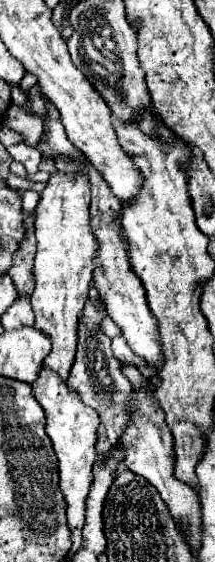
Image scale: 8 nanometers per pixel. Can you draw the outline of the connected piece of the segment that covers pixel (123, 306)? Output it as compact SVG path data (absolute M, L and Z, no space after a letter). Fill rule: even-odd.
M54 155L54 163L58 170L69 173L81 171L87 174L87 177L91 177L91 227L93 227L93 235L97 237L97 243L99 243L97 257L95 257L97 269L95 269L95 277L93 277L95 287L105 303L107 315L121 327L123 337L127 339L133 353L143 357L147 363L155 365L157 369L161 369L163 367L163 353L157 343L157 339L159 339L159 333L155 327L157 323L147 307L143 283L139 281L139 277L135 277L135 271L131 269L131 263L127 261L127 243L123 241L123 237L119 237L119 227L113 223L115 213L119 213L119 201L113 197L109 185L101 177L101 173L89 161L84 166L78 166L67 156Z

